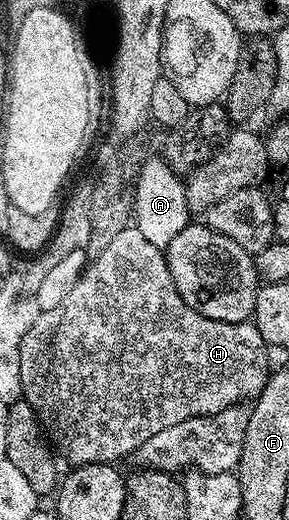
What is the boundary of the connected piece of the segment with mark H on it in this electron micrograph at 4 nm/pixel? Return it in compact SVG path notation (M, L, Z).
M132 225L123 228L121 233L117 233L117 237L113 237L113 241L109 241L106 249L101 249L99 255L94 256L83 268L83 276L77 281L77 285L73 285L73 290L66 295L61 301L61 305L57 305L57 309L49 309L48 311L39 311L35 319L28 326L28 331L21 341L21 389L23 390L22 398L34 409L38 416L39 422L45 432L46 438L49 440L50 446L54 448L60 456L71 462L75 467L84 467L85 465L93 465L94 463L118 464L118 459L130 456L141 445L141 441L149 441L149 437L153 437L153 433L161 433L161 429L169 429L169 425L177 425L181 421L191 418L192 415L216 415L221 409L233 407L236 405L246 404L248 401L254 401L255 398L263 392L263 386L269 381L269 366L267 367L267 354L269 348L265 340L261 337L261 333L255 328L254 322L246 323L226 323L225 321L213 321L209 317L201 317L201 313L197 313L197 309L189 309L189 305L185 305L185 301L181 297L181 293L177 293L177 285L173 285L173 277L169 273L165 262L164 252L157 245L150 244L143 233L139 232L137 227Z

